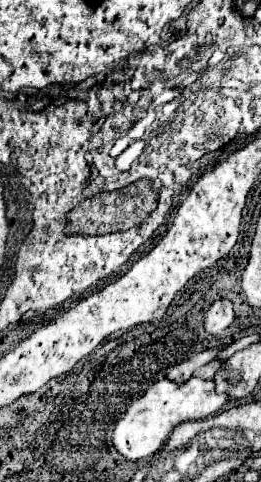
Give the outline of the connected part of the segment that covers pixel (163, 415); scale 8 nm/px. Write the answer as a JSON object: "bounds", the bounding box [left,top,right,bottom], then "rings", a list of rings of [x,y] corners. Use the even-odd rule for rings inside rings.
{"bounds":[113,377,229,459],"rings":[[[191,377],[185,383],[173,383],[169,379],[161,379],[151,385],[137,401],[133,401],[127,411],[119,417],[113,431],[113,445],[125,459],[143,459],[147,455],[153,455],[169,439],[177,425],[181,425],[183,421],[205,419],[221,411],[227,401],[229,397],[215,393],[215,381]]]}

